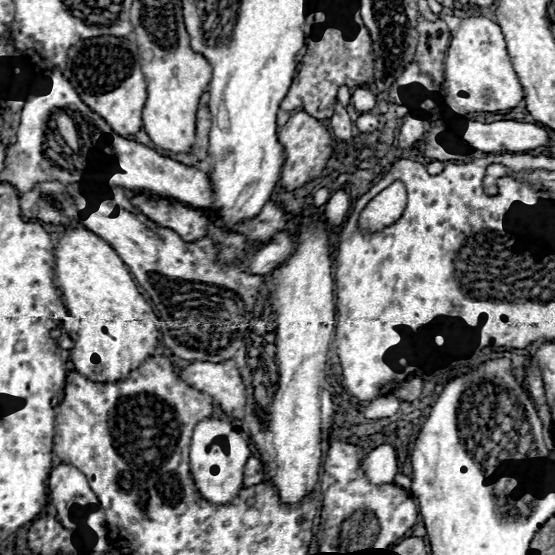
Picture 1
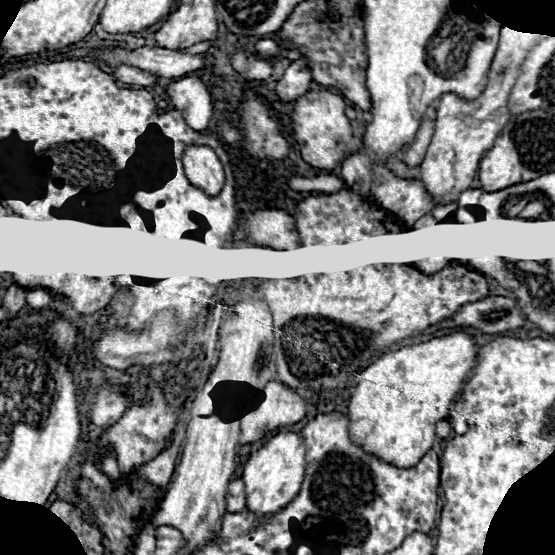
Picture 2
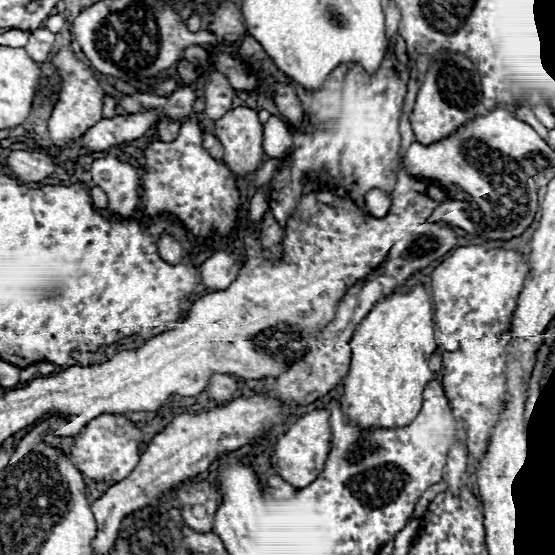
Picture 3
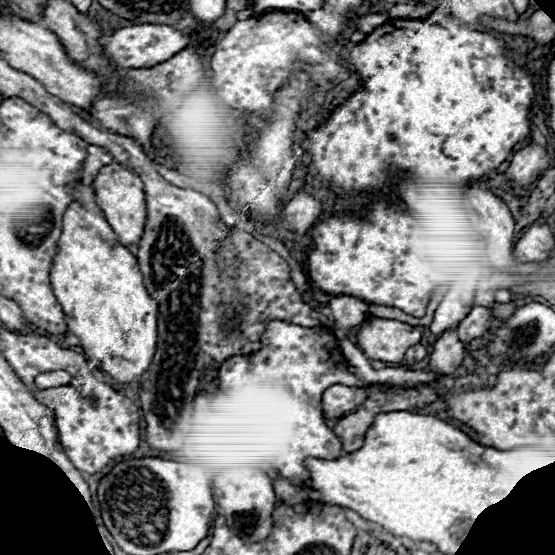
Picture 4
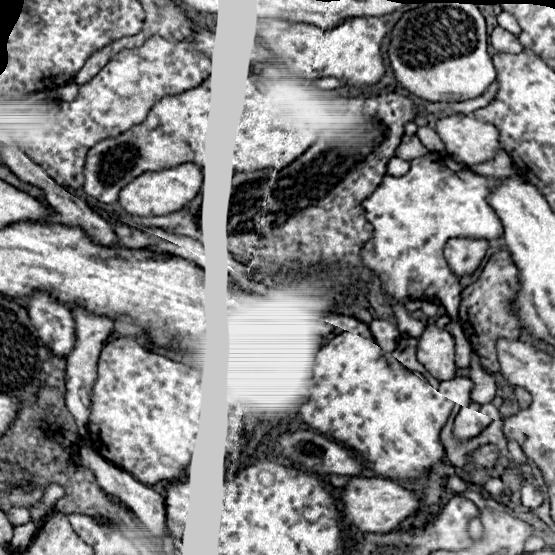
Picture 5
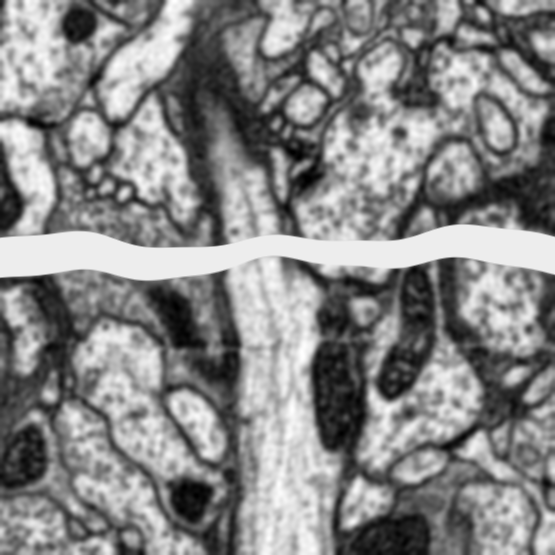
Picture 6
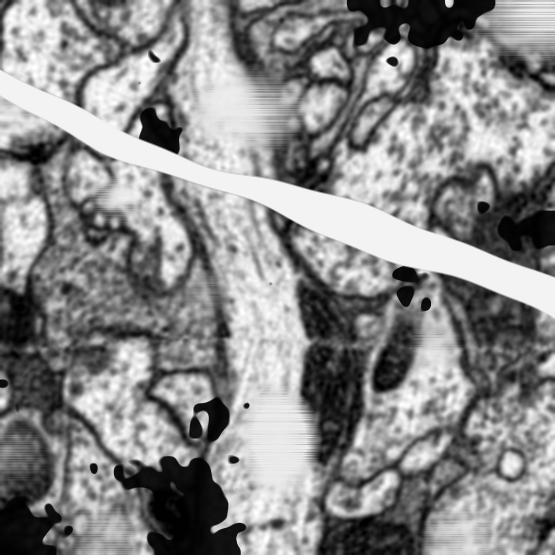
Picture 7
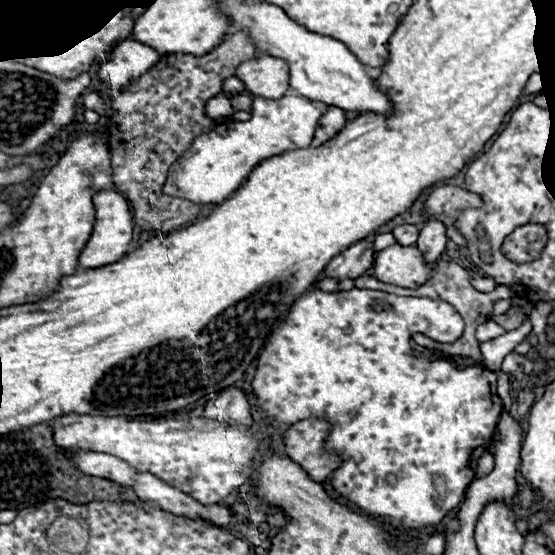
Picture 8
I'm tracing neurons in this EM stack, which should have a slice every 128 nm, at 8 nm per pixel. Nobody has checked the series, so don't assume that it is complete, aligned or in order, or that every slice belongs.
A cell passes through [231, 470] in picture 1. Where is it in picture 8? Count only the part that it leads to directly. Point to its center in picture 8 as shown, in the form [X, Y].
[112, 232]

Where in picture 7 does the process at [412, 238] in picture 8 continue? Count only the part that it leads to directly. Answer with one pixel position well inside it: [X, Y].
[291, 92]

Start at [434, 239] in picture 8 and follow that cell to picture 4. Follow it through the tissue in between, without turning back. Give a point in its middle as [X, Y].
[454, 306]

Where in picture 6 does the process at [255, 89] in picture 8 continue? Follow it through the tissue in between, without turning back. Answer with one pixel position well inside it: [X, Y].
[90, 138]

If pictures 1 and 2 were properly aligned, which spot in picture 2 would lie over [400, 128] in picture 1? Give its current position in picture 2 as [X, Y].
[205, 73]

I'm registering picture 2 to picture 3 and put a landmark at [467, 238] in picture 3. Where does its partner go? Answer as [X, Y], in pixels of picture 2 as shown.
[520, 330]

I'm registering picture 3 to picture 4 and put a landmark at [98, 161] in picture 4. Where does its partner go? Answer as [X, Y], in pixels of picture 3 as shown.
[296, 480]

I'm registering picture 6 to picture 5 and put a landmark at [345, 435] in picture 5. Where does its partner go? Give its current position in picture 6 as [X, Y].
[396, 201]

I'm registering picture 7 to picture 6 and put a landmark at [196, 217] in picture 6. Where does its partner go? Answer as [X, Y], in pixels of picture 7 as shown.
[193, 230]

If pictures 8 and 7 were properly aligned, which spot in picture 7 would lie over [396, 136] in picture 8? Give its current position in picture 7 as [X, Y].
[184, 60]

